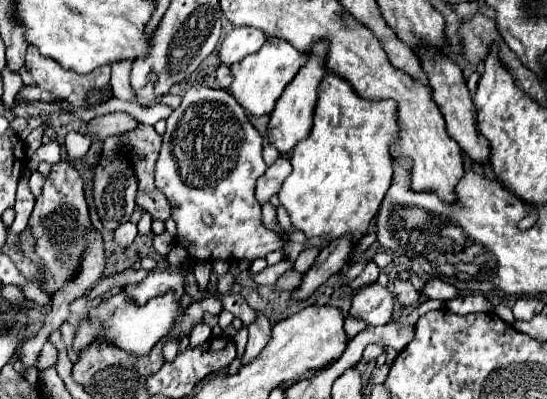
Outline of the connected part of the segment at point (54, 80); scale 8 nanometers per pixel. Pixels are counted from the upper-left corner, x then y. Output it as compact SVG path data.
M33 45L27 48L25 67L33 74L37 86L53 92L55 96L71 102L73 106L87 106L89 88L109 86L109 74L111 74L111 68L107 64L95 68L89 74L77 74L73 70L65 70L59 62L41 56L41 52Z

